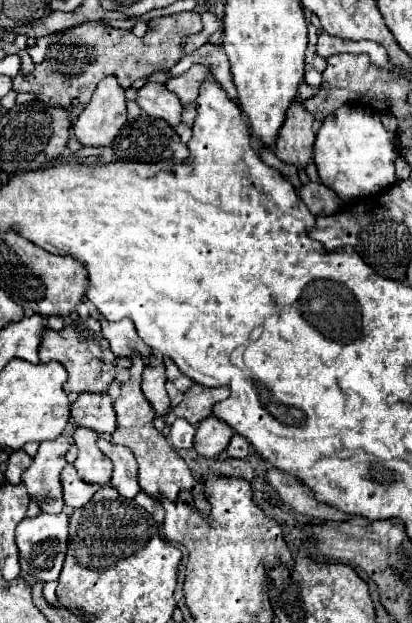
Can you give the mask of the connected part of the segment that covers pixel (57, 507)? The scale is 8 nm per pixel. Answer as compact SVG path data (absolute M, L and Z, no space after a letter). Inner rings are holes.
M60 436L52 442L40 442L36 458L22 474L22 484L28 488L30 498L40 504L42 512L60 514L66 506L62 498L60 474L66 466L64 456L68 448L70 442L66 440L66 436Z

